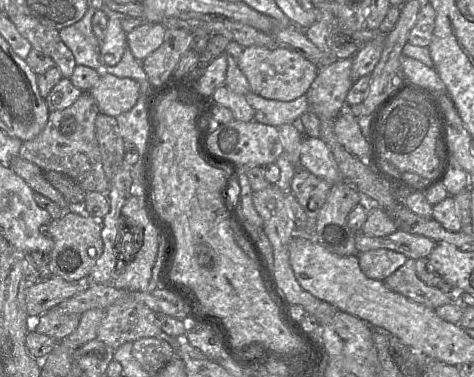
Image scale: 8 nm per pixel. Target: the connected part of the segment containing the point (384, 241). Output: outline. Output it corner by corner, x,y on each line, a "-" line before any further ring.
402,230
382,236
370,237
362,232
356,232
357,254
372,249
386,248
404,254
408,258
417,260
421,257
428,257
436,243
430,238
410,234

